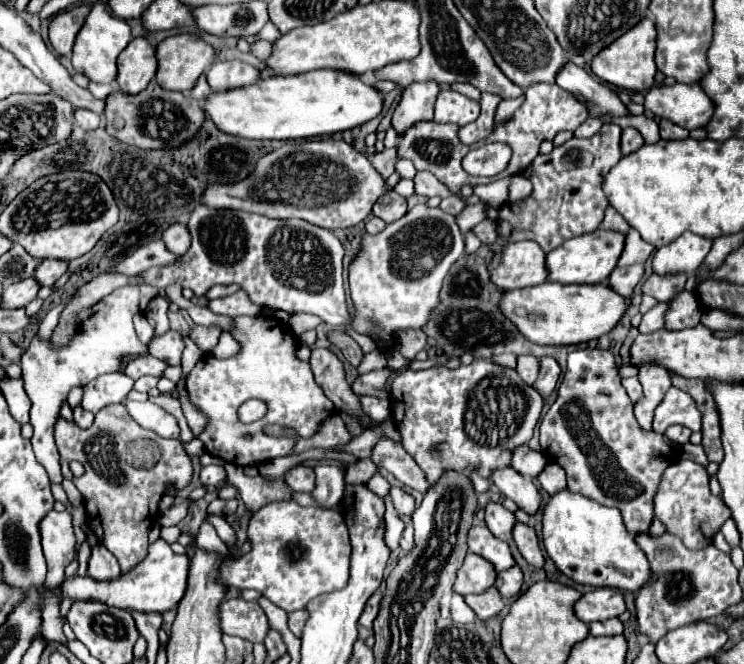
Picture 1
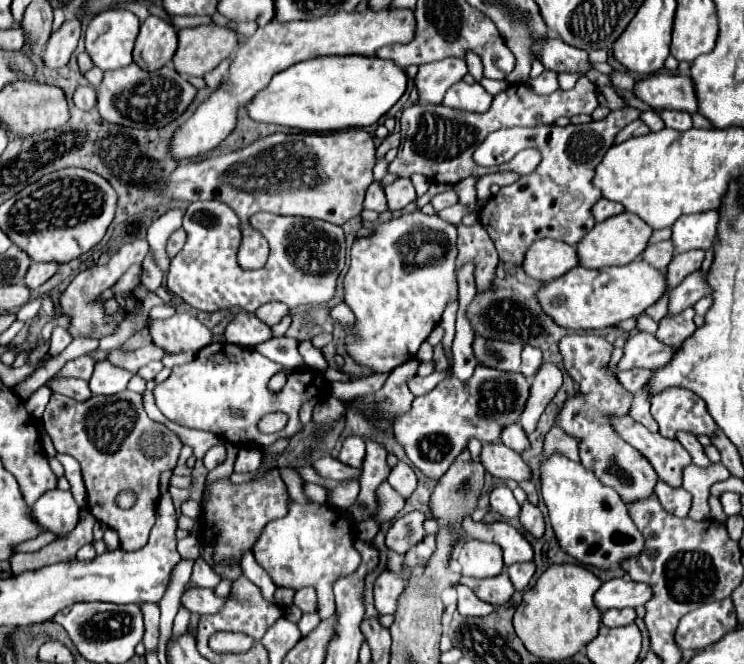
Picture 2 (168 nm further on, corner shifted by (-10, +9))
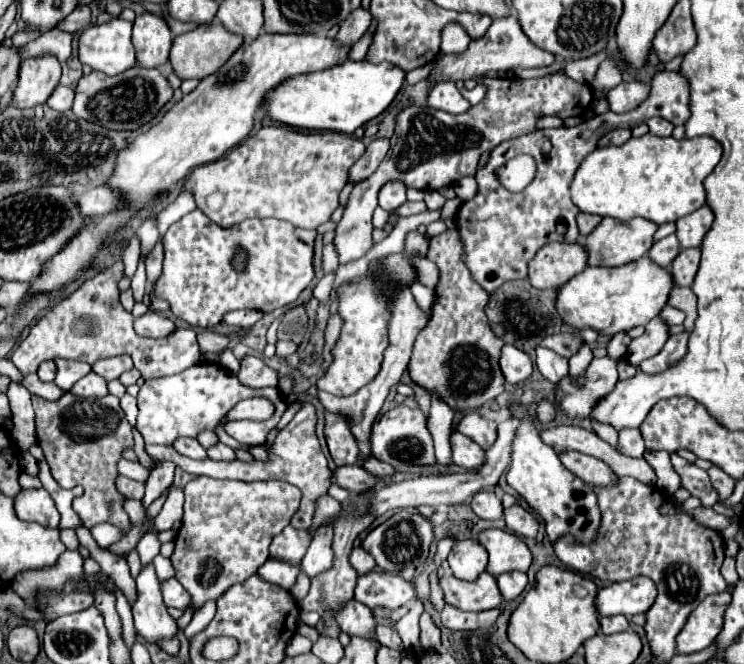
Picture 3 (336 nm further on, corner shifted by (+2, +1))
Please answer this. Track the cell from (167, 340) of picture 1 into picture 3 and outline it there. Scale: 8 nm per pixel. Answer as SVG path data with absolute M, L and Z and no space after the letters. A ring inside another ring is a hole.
M148 309L142 317L134 321L134 329L144 337L164 337L170 335L176 329L176 325L172 319L164 317L162 313Z

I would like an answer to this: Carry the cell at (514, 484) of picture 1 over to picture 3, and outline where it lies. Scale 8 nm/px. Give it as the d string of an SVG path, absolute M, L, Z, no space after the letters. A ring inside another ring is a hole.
M454 431L450 435L450 445L452 445L452 461L456 465L462 465L466 469L478 469L484 463L484 449L480 449L480 445L464 437L462 433Z

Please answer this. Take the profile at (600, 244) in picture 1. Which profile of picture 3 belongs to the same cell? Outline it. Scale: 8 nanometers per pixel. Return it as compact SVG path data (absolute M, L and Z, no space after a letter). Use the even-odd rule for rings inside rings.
M604 217L602 223L584 239L584 245L590 253L588 265L590 267L620 267L628 261L634 261L634 259L646 255L654 243L652 237L654 237L656 229L658 229L658 225L654 225L652 221L648 221L644 217L634 217L632 221L616 221L616 219Z

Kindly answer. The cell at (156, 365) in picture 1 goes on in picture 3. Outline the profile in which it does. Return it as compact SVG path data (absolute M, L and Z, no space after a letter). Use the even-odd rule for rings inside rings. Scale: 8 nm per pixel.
M118 355L118 357L112 357L112 359L100 359L92 365L92 371L98 373L100 377L104 377L106 381L112 381L112 379L118 379L124 371L130 371L134 365L132 365L132 359L128 355Z

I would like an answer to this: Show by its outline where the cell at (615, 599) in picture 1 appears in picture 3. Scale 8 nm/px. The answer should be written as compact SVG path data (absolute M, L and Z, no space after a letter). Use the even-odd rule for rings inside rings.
M638 575L628 581L610 583L598 591L596 607L598 615L624 615L646 613L656 601L658 589L650 577Z

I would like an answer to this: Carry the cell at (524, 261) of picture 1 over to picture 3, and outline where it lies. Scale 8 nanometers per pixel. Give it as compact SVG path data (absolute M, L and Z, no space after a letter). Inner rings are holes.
M548 243L528 265L528 279L536 289L560 289L588 265L588 251L580 243Z

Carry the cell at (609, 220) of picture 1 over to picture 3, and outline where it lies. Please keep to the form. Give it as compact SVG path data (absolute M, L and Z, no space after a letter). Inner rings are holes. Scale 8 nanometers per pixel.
M580 213L580 215L578 215L578 229L580 229L580 239L588 237L588 235L594 231L594 227L600 223L600 221L602 221L602 219L600 219L600 217L596 217L596 215Z

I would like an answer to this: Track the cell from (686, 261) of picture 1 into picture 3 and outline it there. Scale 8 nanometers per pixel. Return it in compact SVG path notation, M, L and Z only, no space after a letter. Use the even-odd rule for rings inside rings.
M702 205L698 211L690 213L688 217L680 217L676 221L676 235L680 237L680 247L698 247L708 229L712 227L712 209L708 205Z

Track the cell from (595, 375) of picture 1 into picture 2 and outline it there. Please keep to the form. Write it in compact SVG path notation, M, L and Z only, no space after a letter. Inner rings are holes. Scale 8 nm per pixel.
M566 335L560 341L560 353L564 357L564 369L578 383L578 391L566 399L564 407L556 415L556 425L580 441L580 461L590 469L606 487L612 487L626 505L644 501L654 493L658 481L656 471L644 455L628 445L612 427L612 417L626 417L632 407L632 393L622 387L618 377L608 369L612 357L612 345L598 335Z

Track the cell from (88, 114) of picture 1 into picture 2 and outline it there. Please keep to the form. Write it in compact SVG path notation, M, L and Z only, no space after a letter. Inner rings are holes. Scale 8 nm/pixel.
M78 87L74 93L74 103L76 107L90 111L96 107L96 91L92 87Z

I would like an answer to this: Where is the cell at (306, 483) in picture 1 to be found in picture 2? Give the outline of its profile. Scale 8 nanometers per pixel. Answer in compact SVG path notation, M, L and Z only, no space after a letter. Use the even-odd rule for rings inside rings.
M322 457L312 461L312 469L320 477L330 477L330 479L354 479L360 475L360 469L348 469L348 465L342 465L334 457Z

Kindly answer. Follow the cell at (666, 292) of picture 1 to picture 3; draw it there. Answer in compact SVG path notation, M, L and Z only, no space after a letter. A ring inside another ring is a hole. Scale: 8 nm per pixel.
M690 247L690 249L682 249L680 255L674 259L672 263L672 275L674 281L680 287L690 287L696 275L700 263L700 247Z

